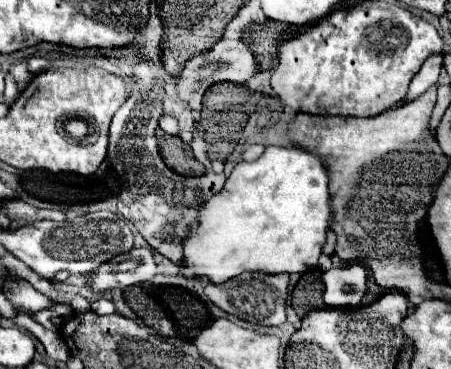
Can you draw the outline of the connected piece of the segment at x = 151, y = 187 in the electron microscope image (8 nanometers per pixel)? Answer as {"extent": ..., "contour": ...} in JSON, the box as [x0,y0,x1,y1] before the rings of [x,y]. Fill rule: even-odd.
{"extent":[108,65,226,263],"contour":[[[136,65],[134,75],[136,89],[130,93],[128,101],[116,111],[110,125],[108,159],[122,183],[122,193],[118,195],[118,211],[124,215],[124,219],[134,223],[138,233],[148,241],[154,251],[174,263],[182,263],[182,241],[188,231],[198,225],[200,205],[224,189],[226,177],[214,171],[202,177],[180,177],[178,173],[172,173],[168,165],[164,165],[154,135],[158,119],[162,117],[162,87],[154,81],[148,65]],[[120,133],[128,141],[120,141]]]}

